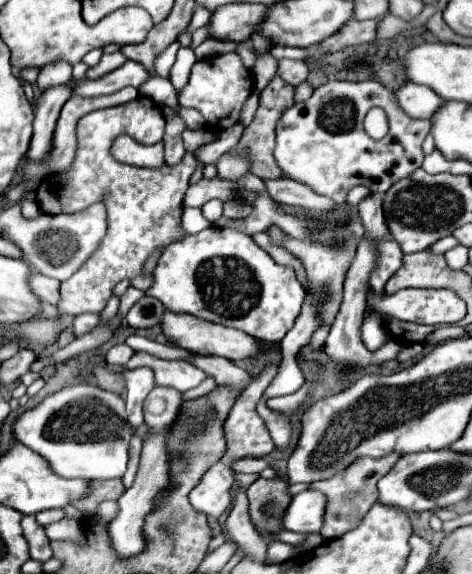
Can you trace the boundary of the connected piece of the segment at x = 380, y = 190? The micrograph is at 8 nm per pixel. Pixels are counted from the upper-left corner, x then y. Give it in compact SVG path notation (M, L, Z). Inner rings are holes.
M329 81L321 87L317 87L313 91L313 95L309 97L309 101L295 103L291 109L287 109L283 113L283 117L277 125L275 159L277 159L279 167L283 169L283 173L287 177L291 177L297 183L303 183L303 185L311 187L319 195L331 197L335 203L343 205L347 201L347 193L355 185L365 185L371 193L383 197L395 181L403 179L403 177L409 177L415 169L419 169L421 163L423 163L421 143L427 137L429 129L431 129L429 119L407 117L399 109L393 91L383 87L379 81L359 81L359 83ZM371 107L381 107L387 113L387 119L389 119L389 133L379 141L371 139L363 129L363 117L367 115L367 111Z

